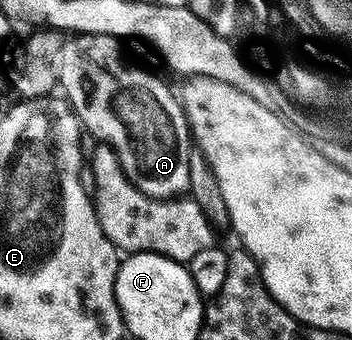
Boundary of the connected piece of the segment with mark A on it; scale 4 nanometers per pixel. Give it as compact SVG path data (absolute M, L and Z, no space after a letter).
M125 57L117 60L118 74L106 74L106 111L102 114L86 112L80 118L80 126L101 145L110 146L120 160L120 168L132 184L149 198L173 200L183 197L189 191L189 154L192 149L190 122L177 93L174 94L154 74L129 66Z

